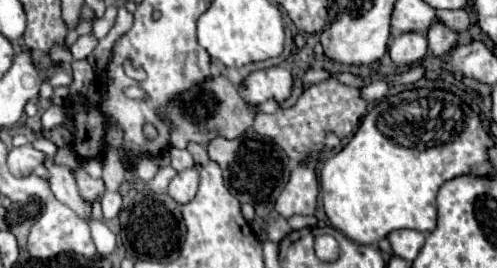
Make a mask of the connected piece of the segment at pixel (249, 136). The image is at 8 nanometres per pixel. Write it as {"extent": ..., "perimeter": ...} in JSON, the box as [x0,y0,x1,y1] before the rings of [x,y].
{"extent":[208,129,292,243],"perimeter":[[[248,129],[244,135],[228,141],[224,137],[216,137],[208,143],[208,157],[216,161],[222,169],[224,183],[232,195],[240,203],[250,203],[256,211],[256,217],[264,223],[264,229],[268,233],[268,239],[274,243],[280,243],[282,237],[286,237],[292,227],[288,227],[286,219],[276,213],[274,201],[278,199],[280,191],[286,187],[290,179],[290,167],[288,167],[288,155],[284,155],[284,149],[278,147],[278,165],[276,165],[276,147],[268,137],[256,135],[252,129]]]}

